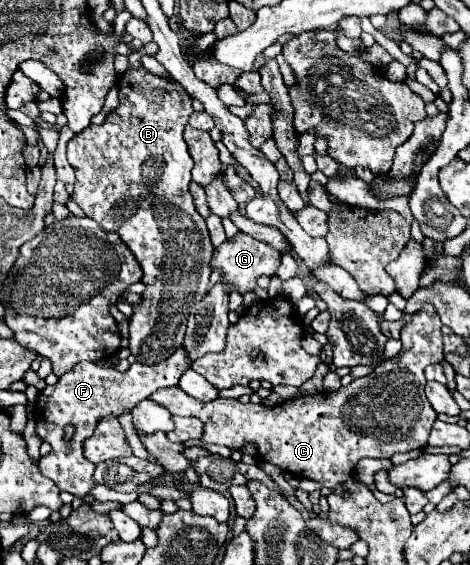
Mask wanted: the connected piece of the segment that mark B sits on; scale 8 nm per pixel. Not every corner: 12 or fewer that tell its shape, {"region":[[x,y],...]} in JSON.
{"region":[[143,64],[67,144],[71,198],[143,268],[129,350],[181,348],[213,246],[193,98]]}

